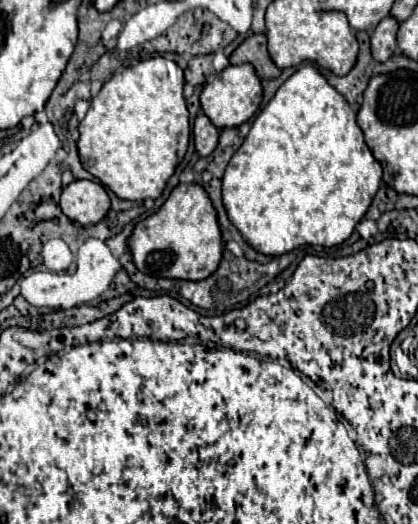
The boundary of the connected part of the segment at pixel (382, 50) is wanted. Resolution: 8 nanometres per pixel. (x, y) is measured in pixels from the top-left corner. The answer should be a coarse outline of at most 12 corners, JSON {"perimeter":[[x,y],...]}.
{"perimeter":[[386,16],[370,38],[376,62],[396,50],[398,20]]}

